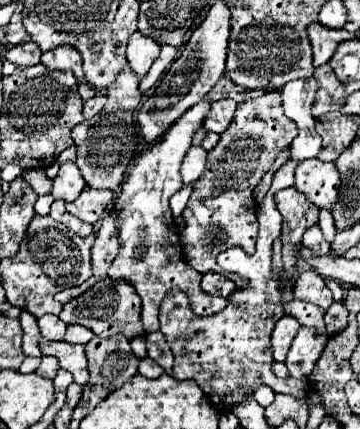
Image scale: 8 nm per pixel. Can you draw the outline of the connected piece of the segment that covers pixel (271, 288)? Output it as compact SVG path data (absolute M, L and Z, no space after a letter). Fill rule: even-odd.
M288 161L275 173L270 191L264 203L258 207L258 251L254 255L246 255L240 247L230 247L217 257L217 263L228 271L236 271L238 275L250 277L244 289L236 289L234 295L228 297L228 307L210 317L198 317L190 309L190 301L184 291L172 289L166 293L160 305L160 331L164 333L172 353L174 353L174 379L194 379L200 389L210 397L212 405L228 413L238 403L252 395L258 383L268 385L274 393L288 393L294 397L306 395L306 381L302 379L278 379L272 371L272 347L270 333L276 321L284 315L282 307L282 287L294 285L294 279L284 279L282 273L272 271L272 243L280 237L282 215L276 209L274 193L294 185L294 169L298 161Z

